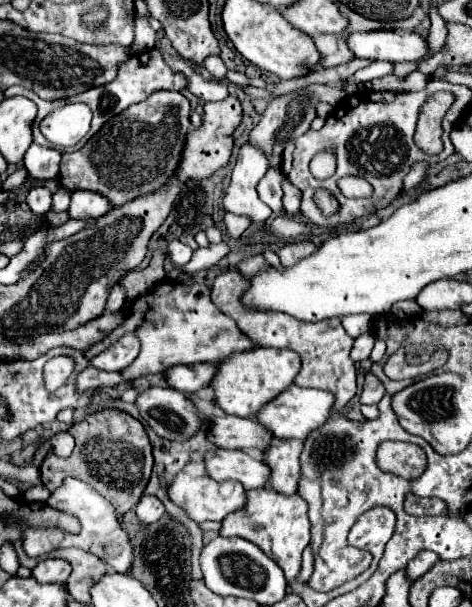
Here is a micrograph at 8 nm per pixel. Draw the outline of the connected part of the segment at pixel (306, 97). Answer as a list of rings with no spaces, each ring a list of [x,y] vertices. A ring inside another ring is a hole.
[[[327,83],[307,85],[305,89],[279,95],[277,99],[273,99],[267,105],[261,121],[257,123],[257,127],[253,127],[249,139],[251,139],[251,143],[259,145],[271,157],[271,167],[279,167],[285,143],[301,137],[303,133],[307,133],[311,129],[311,121],[317,117],[317,113],[315,113],[317,103],[323,101],[323,103],[329,103],[329,105],[339,105],[345,97],[347,97],[347,91],[343,89],[343,85],[327,85]]]

